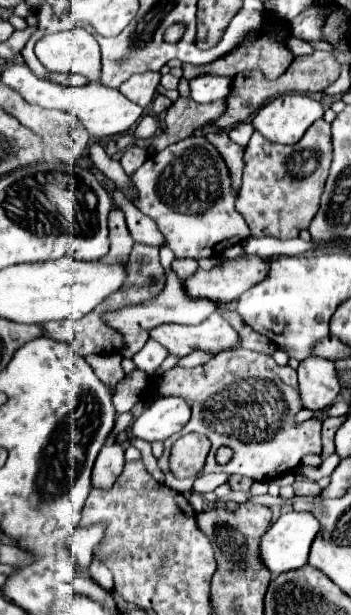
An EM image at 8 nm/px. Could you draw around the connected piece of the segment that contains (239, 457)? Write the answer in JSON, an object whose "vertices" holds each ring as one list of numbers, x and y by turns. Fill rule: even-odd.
{"vertices":[[246,348,228,350,202,366,190,370,176,366,164,372,158,378,156,388,162,396,186,396,190,402,192,418,180,430,180,436,198,432,212,440,212,452,204,472,230,472,264,482,296,468,306,454,320,456,322,452,322,422,318,418,302,424,296,422,296,414,302,410,296,370,278,366,268,354],[220,446,232,450,232,458,224,466,216,462,216,450]]}

